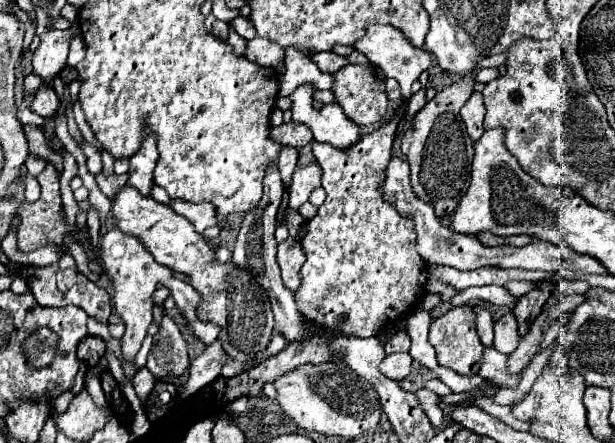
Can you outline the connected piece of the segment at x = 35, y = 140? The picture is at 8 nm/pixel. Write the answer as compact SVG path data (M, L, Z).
M29 124L23 125L23 129L29 144L29 153L52 162L61 174L64 168L63 157L48 146L47 139L41 129L36 125Z

